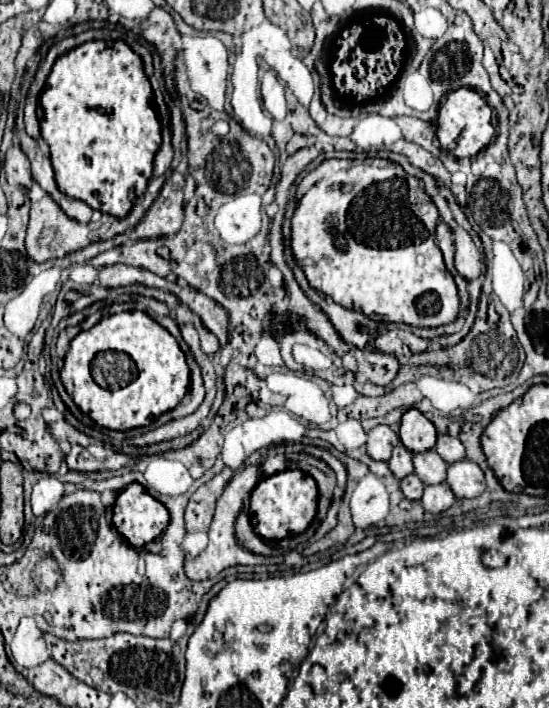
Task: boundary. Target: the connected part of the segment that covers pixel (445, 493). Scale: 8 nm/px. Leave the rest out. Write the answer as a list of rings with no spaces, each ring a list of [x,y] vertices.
[[[438,483],[438,485],[426,485],[424,495],[420,499],[420,503],[424,505],[424,509],[428,513],[442,513],[446,511],[452,503],[456,501],[452,489],[446,483]]]

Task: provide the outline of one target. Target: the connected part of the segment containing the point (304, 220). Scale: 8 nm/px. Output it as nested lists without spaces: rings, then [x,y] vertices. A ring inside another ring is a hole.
[[[370,157],[368,159],[326,159],[300,181],[296,199],[298,199],[298,207],[296,207],[294,217],[292,217],[292,251],[294,251],[296,263],[304,269],[310,285],[314,289],[322,291],[324,295],[330,295],[342,307],[362,311],[364,315],[378,317],[380,321],[386,321],[386,323],[406,323],[412,327],[440,327],[440,325],[452,323],[456,319],[458,309],[460,309],[458,289],[456,289],[452,275],[448,273],[448,269],[444,265],[442,251],[436,245],[438,209],[432,203],[432,199],[428,197],[428,193],[424,191],[424,183],[418,177],[408,175],[398,163],[392,163],[388,159],[370,159]],[[334,231],[344,239],[344,251],[336,249]]]

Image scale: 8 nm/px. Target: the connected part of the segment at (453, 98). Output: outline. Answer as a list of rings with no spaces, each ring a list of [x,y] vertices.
[[[460,87],[448,93],[446,103],[438,111],[438,141],[442,149],[446,149],[454,157],[474,157],[490,143],[492,137],[492,109],[486,103],[486,99],[470,87]]]

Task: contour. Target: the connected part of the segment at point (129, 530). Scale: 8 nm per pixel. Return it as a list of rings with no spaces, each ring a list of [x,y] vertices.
[[[132,483],[118,493],[112,521],[130,545],[144,547],[164,533],[170,515],[168,509],[146,491],[146,487]]]

